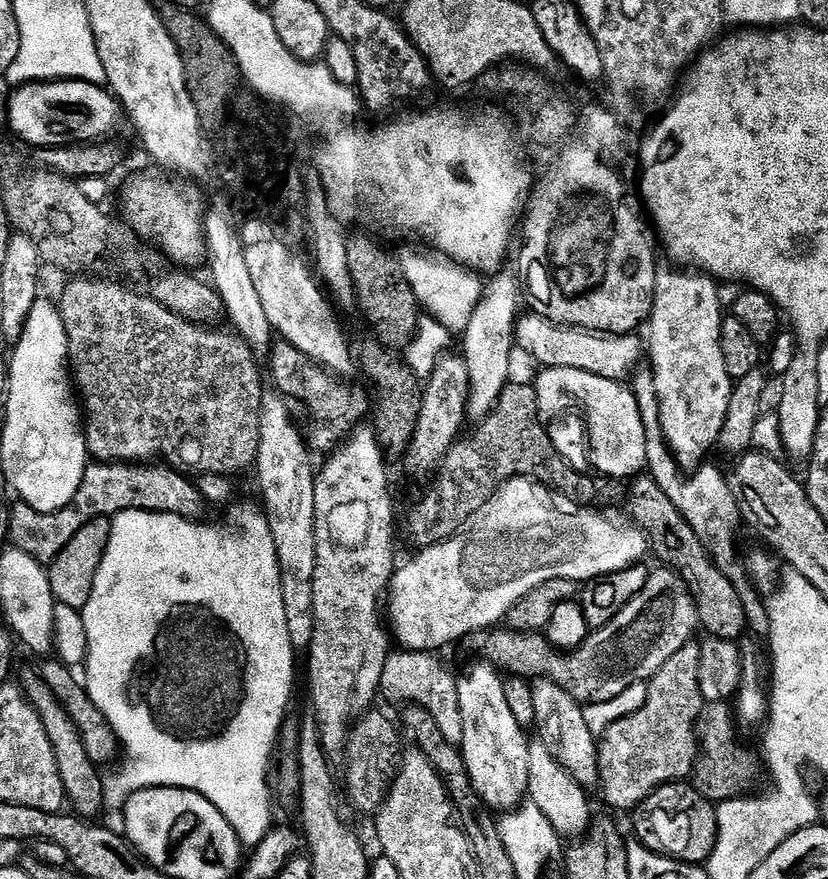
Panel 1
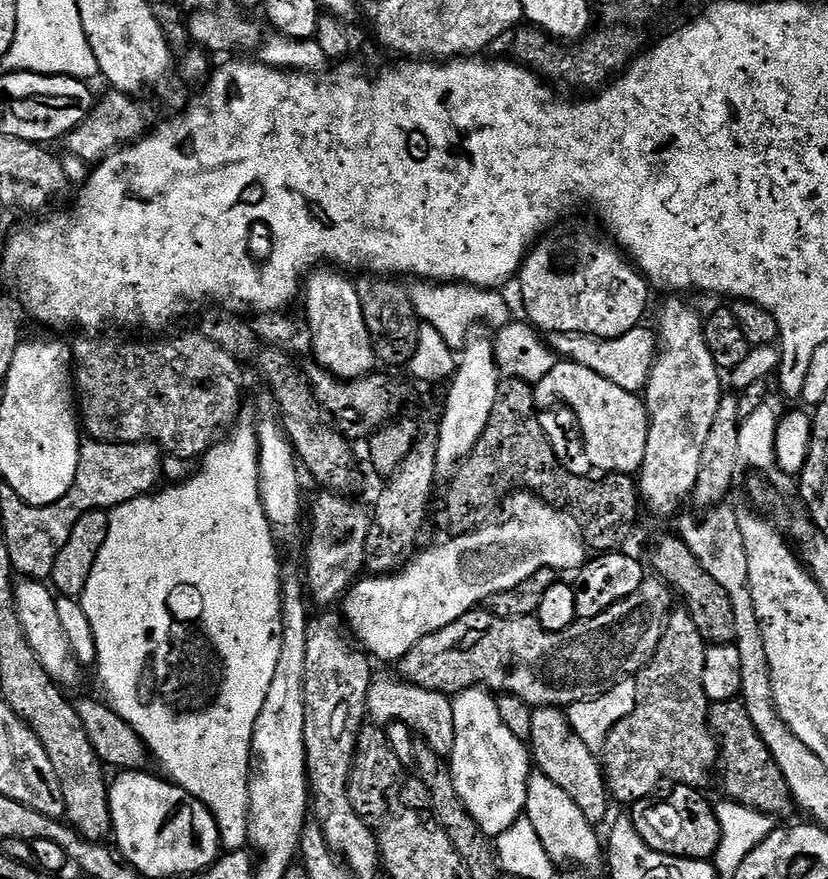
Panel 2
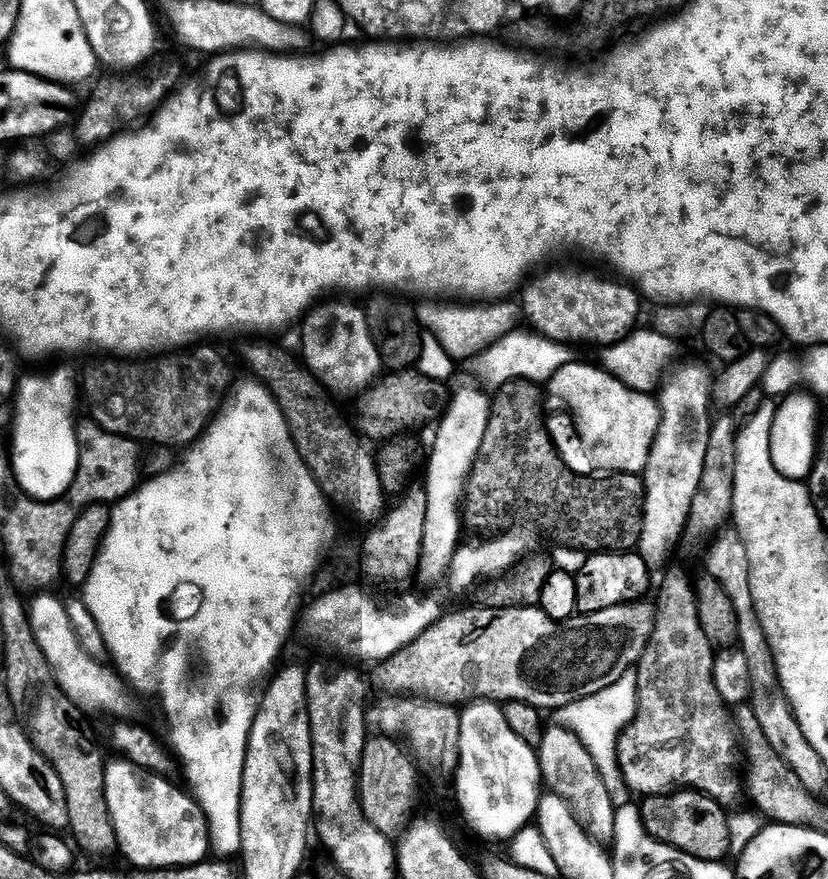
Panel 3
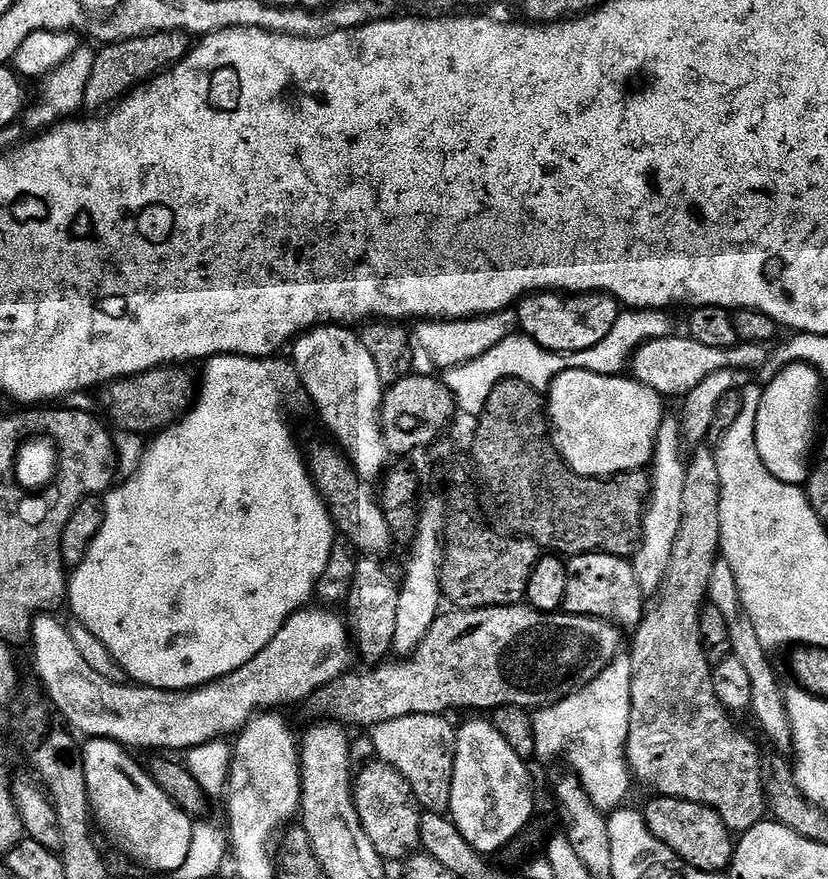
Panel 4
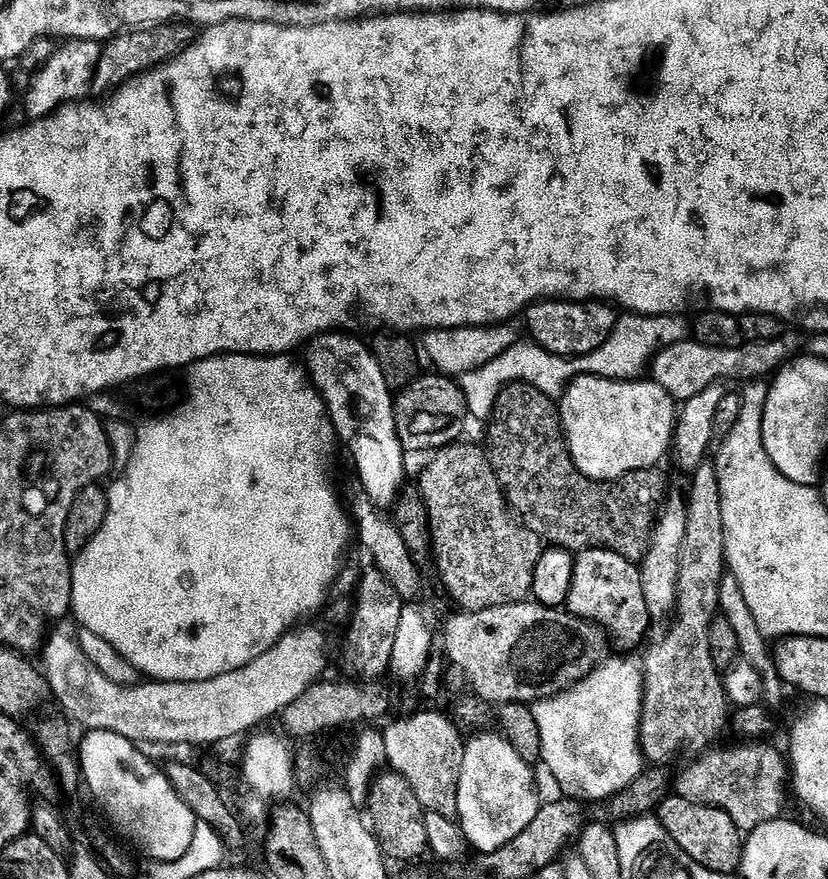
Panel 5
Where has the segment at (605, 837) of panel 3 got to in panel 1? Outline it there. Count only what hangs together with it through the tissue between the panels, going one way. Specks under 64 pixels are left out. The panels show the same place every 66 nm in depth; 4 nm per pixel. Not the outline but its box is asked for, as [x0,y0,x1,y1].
[531,678,600,790]

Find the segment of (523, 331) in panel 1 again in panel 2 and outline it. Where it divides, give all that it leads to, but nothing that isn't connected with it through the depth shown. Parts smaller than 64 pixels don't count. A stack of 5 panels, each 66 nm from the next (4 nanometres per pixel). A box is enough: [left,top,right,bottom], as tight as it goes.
[548,326,658,393]

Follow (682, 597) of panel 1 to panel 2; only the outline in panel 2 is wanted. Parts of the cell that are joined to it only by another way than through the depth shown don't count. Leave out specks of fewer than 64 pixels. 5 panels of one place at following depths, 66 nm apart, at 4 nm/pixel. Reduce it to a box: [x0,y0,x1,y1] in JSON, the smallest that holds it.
[399,578,673,709]

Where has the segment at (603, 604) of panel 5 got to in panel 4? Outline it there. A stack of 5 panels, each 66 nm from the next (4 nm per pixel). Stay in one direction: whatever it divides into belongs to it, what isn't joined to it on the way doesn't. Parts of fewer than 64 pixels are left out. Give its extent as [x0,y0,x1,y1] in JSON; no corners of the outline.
[562,552,646,630]

